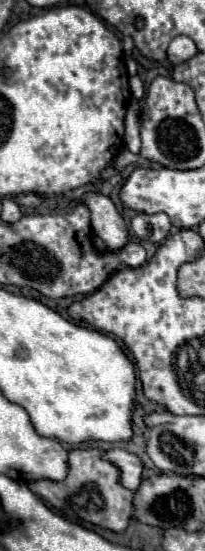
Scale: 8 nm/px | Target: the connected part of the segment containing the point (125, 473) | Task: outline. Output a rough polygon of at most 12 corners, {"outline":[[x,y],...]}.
{"outline":[[123,448],[103,458],[119,468],[121,486],[137,490],[143,462]]}

